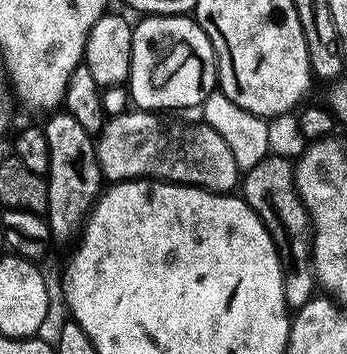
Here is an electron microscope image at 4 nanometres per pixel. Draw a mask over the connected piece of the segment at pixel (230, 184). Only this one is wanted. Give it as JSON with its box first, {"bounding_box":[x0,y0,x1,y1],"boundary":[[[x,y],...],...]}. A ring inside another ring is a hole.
{"bounding_box":[95,109,241,193],"boundary":[[[130,109],[124,115],[117,115],[106,122],[95,144],[99,158],[99,167],[104,176],[111,181],[129,179],[154,179],[169,183],[185,183],[188,187],[203,187],[207,191],[231,193],[240,186],[241,172],[237,161],[233,161],[233,152],[225,145],[225,137],[217,133],[207,123],[162,123],[158,114]]]}

